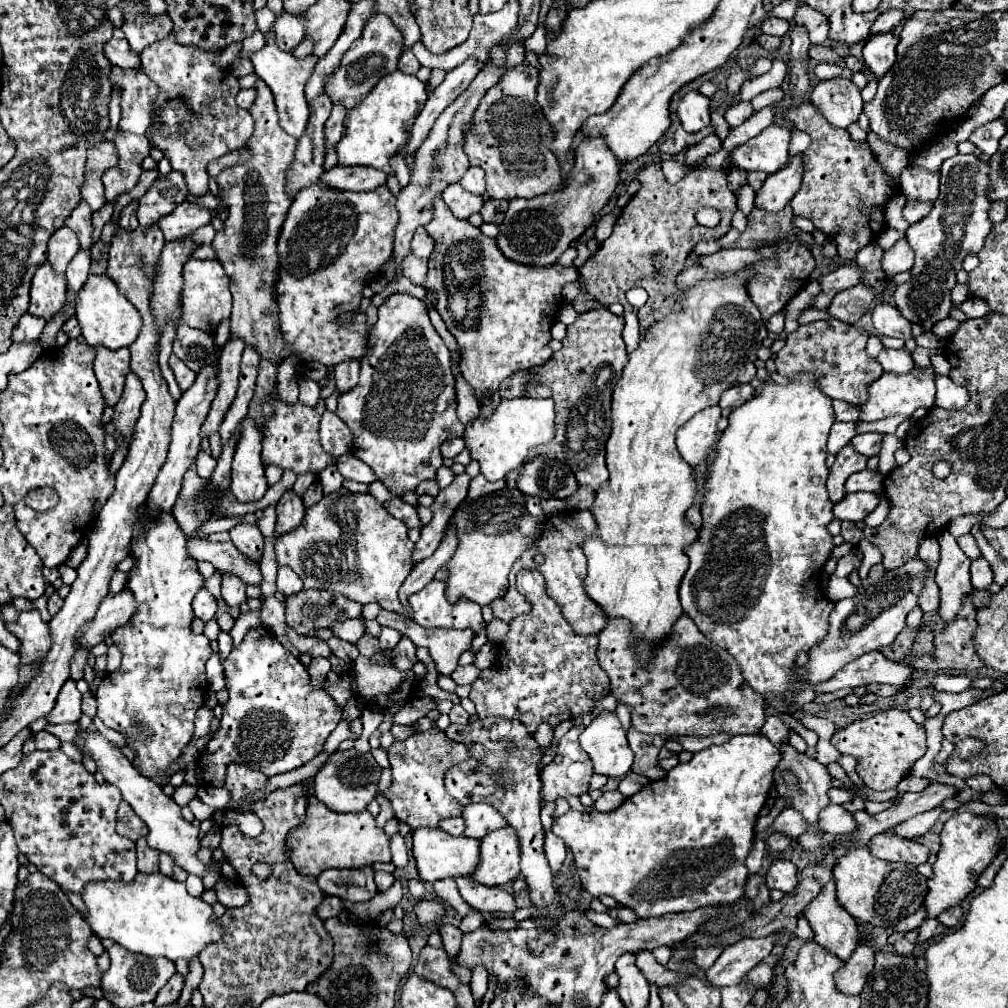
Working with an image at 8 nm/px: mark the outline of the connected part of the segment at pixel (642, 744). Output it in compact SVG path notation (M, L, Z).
M633 726L627 732L627 740L629 740L629 748L635 754L633 766L631 770L635 774L641 774L649 780L659 780L663 778L667 772L659 766L657 754L659 754L659 746L665 742L665 736L647 736L637 732Z

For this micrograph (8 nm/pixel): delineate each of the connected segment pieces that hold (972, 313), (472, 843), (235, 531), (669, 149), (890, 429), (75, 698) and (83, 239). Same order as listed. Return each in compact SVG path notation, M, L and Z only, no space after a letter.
M969 298L969 300L965 300L959 308L967 314L967 318L979 318L979 316L989 314L989 308L985 308L985 302L983 302L983 300L973 300L973 298Z
M441 828L415 830L413 832L413 856L417 860L417 870L421 874L421 880L425 882L437 882L437 880L457 878L457 876L471 876L481 862L481 850L475 838L449 836Z
M237 524L235 528L229 530L231 542L239 548L241 554L245 556L257 556L261 558L263 552L263 534L259 532L257 526L253 524Z
M677 126L677 130L659 144L659 152L661 152L661 154L671 154L671 156L673 156L673 154L679 154L679 152L683 152L687 146L697 144L701 138L705 138L705 136L711 134L711 132L713 132L711 126L707 126L707 128L703 128L703 130L695 132L695 134L685 132L683 126Z
M893 416L889 420L877 420L877 422L857 422L857 432L865 434L865 432L881 432L881 434L895 434L897 426L903 420L899 416Z
M69 678L57 696L53 712L47 716L47 722L49 724L77 722L79 716L81 716L81 692L77 690L77 682Z
M81 200L81 204L71 212L71 216L65 220L65 224L69 228L75 230L77 238L79 238L79 244L83 250L91 250L93 242L91 242L91 208L89 204L85 204L85 200Z

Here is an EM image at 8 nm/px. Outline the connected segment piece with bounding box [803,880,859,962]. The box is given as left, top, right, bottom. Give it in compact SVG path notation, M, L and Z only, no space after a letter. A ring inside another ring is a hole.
M829 880L819 896L807 904L803 914L815 932L813 940L827 952L847 962L857 948L859 930L857 920L837 902L833 880Z

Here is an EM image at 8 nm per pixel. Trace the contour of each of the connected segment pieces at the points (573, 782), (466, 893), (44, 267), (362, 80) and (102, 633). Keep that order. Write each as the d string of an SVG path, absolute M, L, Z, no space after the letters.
M583 724L573 726L559 740L555 760L541 770L543 804L555 802L557 798L581 796L589 792L589 780L593 776L593 762L579 746L579 734L583 730L585 730Z
M457 878L455 884L463 900L479 912L503 912L505 914L505 912L515 910L513 896L503 888L491 888L469 878Z
M49 262L37 266L37 272L31 280L31 306L29 312L49 320L57 308L67 300L67 276L57 274Z
M375 14L371 20L365 24L365 32L361 34L361 40L349 48L345 54L345 60L341 60L341 72L337 72L337 80L329 84L329 96L333 96L333 102L341 102L347 108L353 108L377 80L381 80L387 74L393 74L397 70L399 56L403 52L403 34L401 30L393 24L393 20L387 14Z
M123 588L117 594L107 594L99 604L97 616L89 622L89 626L85 626L85 632L81 632L81 644L89 644L89 648L93 648L103 642L105 636L111 636L115 628L127 624L133 614L135 596L129 588Z

